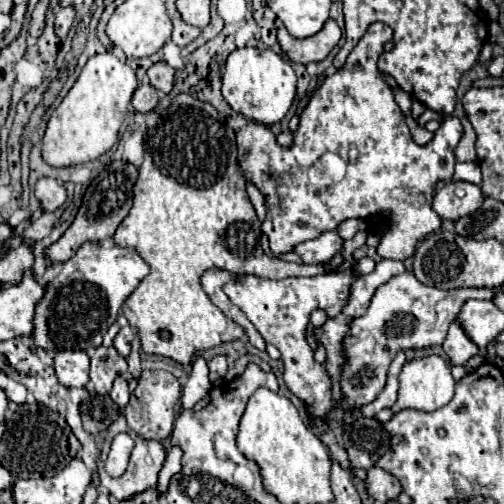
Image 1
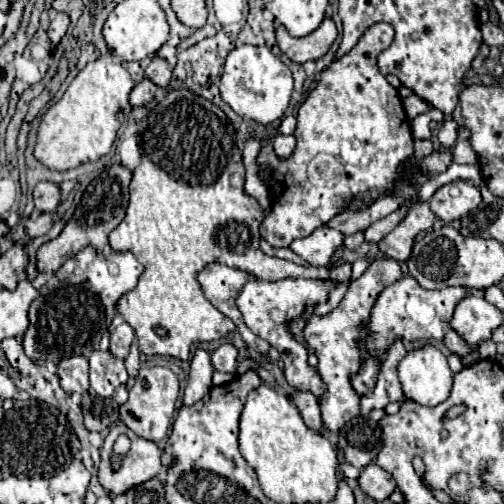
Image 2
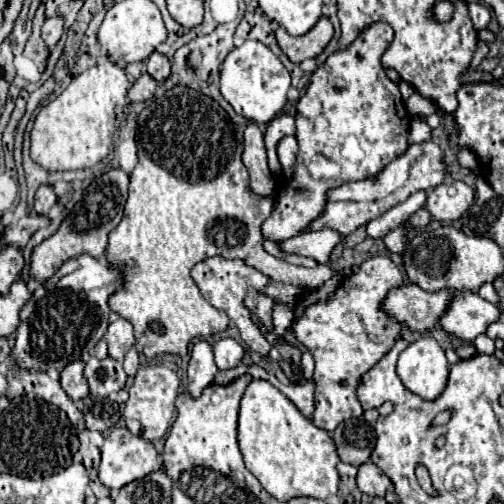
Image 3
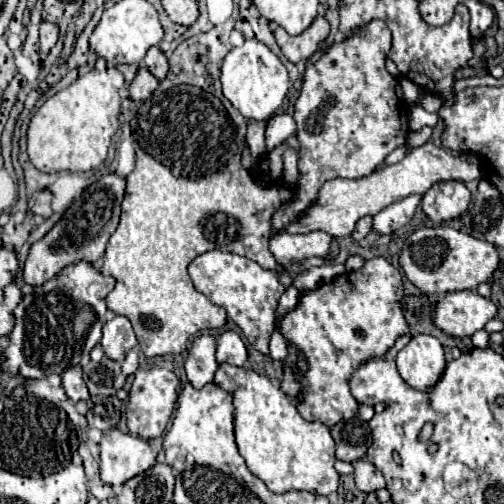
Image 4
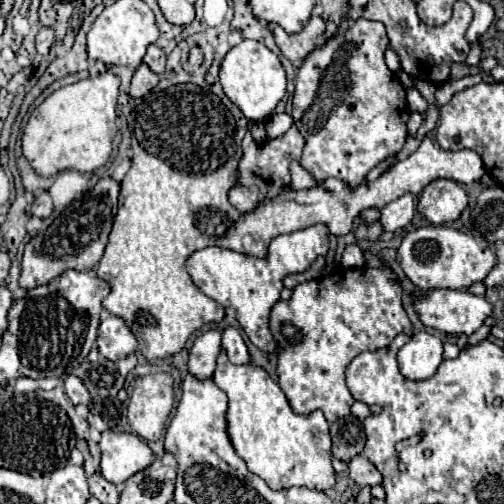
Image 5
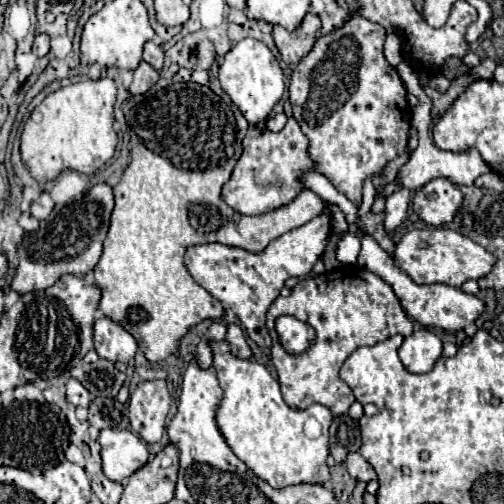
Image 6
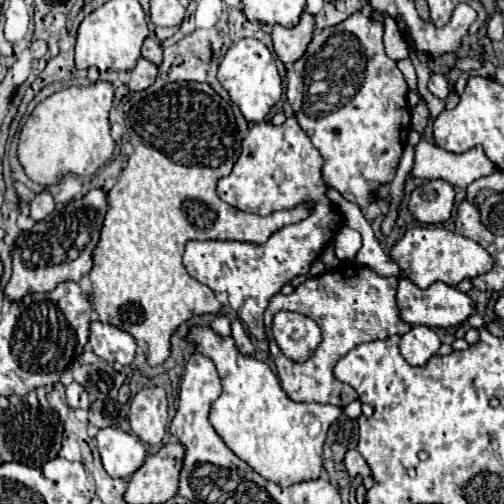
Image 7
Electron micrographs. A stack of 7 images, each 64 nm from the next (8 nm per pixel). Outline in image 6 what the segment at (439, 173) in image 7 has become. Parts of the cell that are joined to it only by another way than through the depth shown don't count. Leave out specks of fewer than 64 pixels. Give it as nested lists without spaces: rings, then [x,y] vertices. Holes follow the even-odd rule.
[[[402,60],[402,62],[396,66],[396,70],[398,70],[398,74],[400,74],[406,90],[412,92],[412,94],[418,98],[418,106],[412,108],[412,128],[416,128],[416,132],[418,132],[418,148],[414,150],[414,154],[410,154],[410,160],[400,168],[400,172],[398,172],[398,180],[400,180],[400,182],[388,184],[388,186],[384,188],[384,194],[390,196],[390,194],[398,188],[398,184],[404,184],[404,186],[410,188],[410,190],[412,190],[412,188],[420,188],[420,186],[424,186],[426,182],[430,182],[430,180],[434,180],[434,178],[446,178],[446,180],[450,180],[450,182],[456,184],[456,186],[462,186],[462,184],[464,184],[464,186],[472,186],[474,180],[476,180],[480,174],[490,172],[488,164],[482,160],[482,156],[480,156],[480,152],[478,152],[476,148],[470,148],[470,150],[464,150],[464,152],[446,152],[446,150],[436,148],[436,144],[432,142],[432,138],[428,138],[428,128],[430,128],[430,122],[432,122],[432,118],[430,118],[432,102],[430,102],[430,98],[424,94],[422,86],[418,84],[418,74],[416,74],[416,70],[414,70],[406,60]]]

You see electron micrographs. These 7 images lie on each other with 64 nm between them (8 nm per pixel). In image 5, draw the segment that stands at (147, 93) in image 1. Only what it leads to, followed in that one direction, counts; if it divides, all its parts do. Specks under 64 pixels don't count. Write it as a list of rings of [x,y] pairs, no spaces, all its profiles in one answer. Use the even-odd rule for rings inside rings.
[[[140,64],[138,70],[132,76],[132,84],[130,84],[130,96],[132,98],[142,98],[146,96],[156,84],[158,84],[158,74],[154,74],[146,64]]]

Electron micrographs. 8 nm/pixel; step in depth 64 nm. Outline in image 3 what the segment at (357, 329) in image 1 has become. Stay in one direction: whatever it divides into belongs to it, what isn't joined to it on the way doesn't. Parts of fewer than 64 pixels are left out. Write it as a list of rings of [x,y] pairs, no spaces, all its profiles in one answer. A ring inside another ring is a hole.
[[[416,284],[400,286],[390,290],[384,310],[396,320],[404,322],[410,330],[426,332],[430,328],[438,328],[438,320],[446,312],[452,296],[452,290],[426,292]]]

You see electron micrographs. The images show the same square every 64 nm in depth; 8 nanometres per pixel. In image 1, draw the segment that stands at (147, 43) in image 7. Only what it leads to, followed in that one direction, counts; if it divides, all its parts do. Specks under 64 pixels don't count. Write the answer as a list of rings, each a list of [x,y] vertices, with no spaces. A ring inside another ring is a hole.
[[[156,62],[154,66],[150,66],[148,68],[148,80],[150,80],[150,84],[156,88],[156,90],[160,90],[160,92],[164,92],[164,94],[168,94],[170,90],[172,90],[172,82],[174,82],[174,68],[172,66],[168,66],[166,62]]]

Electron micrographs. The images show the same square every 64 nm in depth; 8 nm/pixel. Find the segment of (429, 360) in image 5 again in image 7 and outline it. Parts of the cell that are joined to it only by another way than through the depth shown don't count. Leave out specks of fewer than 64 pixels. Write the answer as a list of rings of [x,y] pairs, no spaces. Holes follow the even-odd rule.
[[[412,326],[400,340],[400,354],[412,366],[424,366],[440,348],[440,338],[428,326]]]

